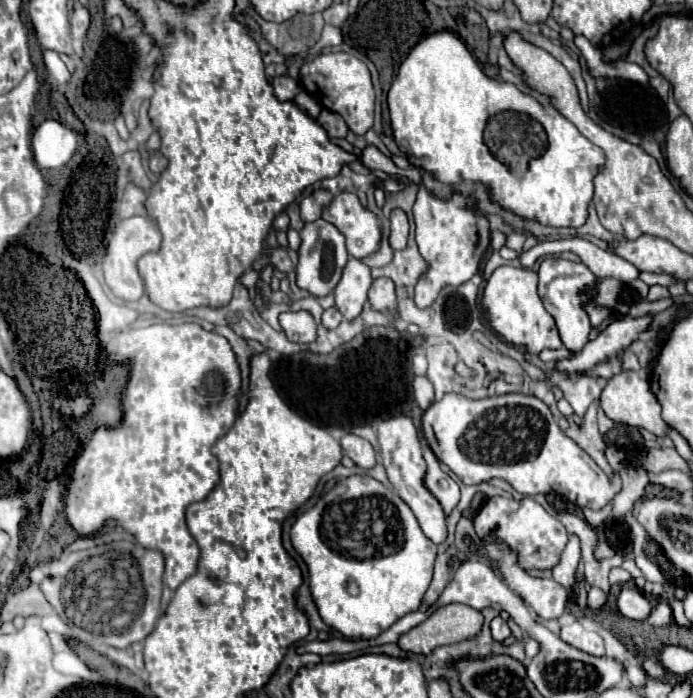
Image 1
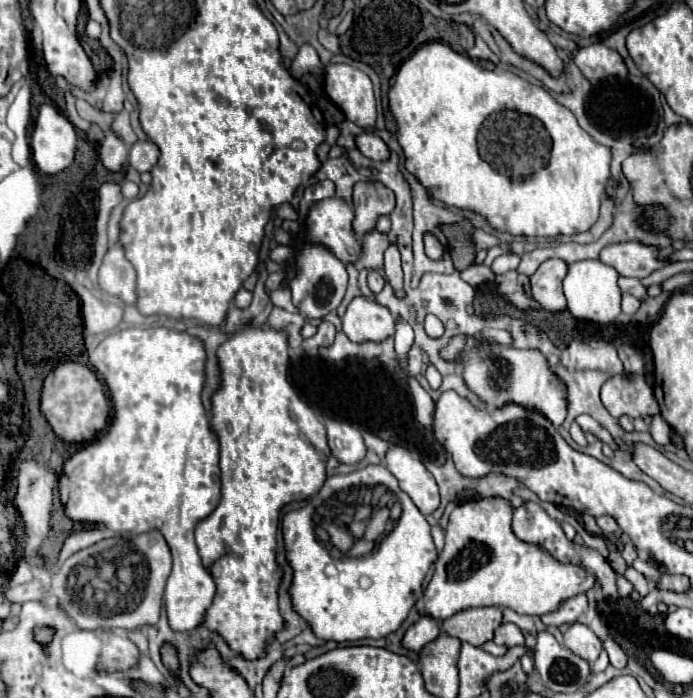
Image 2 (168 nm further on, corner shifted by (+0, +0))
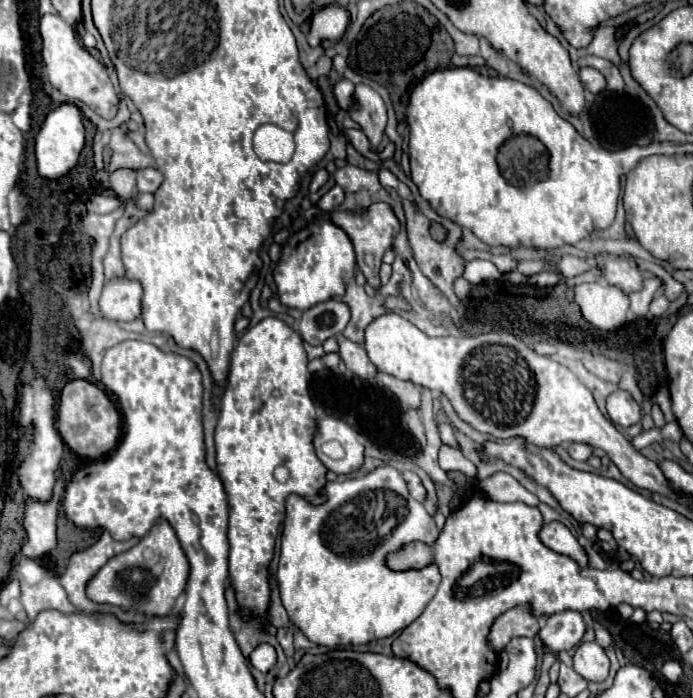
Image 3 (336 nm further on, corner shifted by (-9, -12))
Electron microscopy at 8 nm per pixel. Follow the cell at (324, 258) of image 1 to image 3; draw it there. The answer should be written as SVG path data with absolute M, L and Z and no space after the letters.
M329 298L305 310L297 330L305 342L323 344L327 338L341 334L349 318L349 306L341 298Z

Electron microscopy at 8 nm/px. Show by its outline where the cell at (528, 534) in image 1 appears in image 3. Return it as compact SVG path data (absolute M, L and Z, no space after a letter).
M549 522L541 526L539 532L541 542L551 548L557 554L565 554L569 558L573 558L581 568L589 568L589 558L587 552L581 548L581 544L577 542L577 538L569 532L567 526L563 526L561 522Z

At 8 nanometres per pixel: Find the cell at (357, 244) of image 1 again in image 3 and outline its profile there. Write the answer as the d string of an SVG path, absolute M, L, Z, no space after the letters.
M321 216L309 222L305 228L289 236L283 244L283 258L275 270L275 284L277 296L283 306L307 310L317 302L329 300L333 296L343 296L345 286L353 280L357 270L353 242L343 228L331 222L329 216Z

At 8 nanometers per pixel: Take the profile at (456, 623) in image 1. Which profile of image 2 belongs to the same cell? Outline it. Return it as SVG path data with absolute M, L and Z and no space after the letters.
M496 606L468 608L442 622L444 632L472 646L482 646L484 642L492 640L494 630L500 624L502 624L502 610Z

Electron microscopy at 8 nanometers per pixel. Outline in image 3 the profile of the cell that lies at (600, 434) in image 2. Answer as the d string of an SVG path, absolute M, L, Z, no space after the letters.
M581 442L569 444L567 450L569 450L569 454L571 454L575 460L589 460L591 454L593 454L593 446L589 446L589 444L581 444Z

